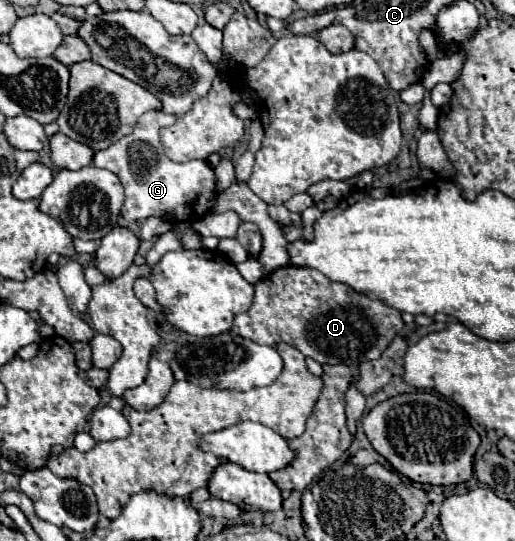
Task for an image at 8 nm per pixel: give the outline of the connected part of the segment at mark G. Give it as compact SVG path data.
M149 111L139 117L133 133L125 135L111 147L97 151L93 165L115 173L125 189L125 203L121 207L121 217L129 221L143 221L151 215L165 221L189 221L199 205L199 217L205 217L217 199L217 177L213 167L203 161L175 163L165 157L159 139L159 129L175 123L175 115L163 111Z

